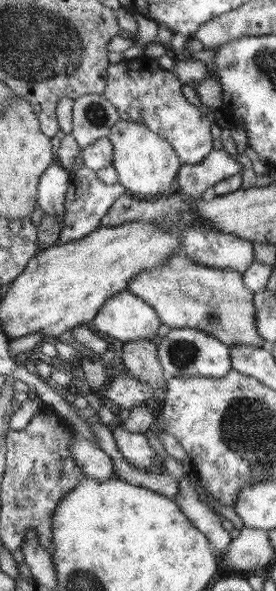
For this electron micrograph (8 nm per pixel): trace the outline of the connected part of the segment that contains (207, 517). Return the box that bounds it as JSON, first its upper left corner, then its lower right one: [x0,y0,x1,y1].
[175,472,232,552]

